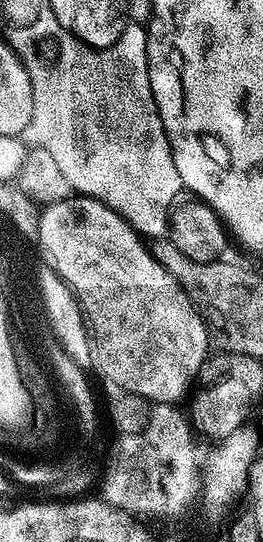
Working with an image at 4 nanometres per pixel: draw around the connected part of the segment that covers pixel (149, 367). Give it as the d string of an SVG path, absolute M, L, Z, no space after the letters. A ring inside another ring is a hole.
M71 195L66 201L44 206L39 216L39 256L65 281L80 305L91 334L91 359L93 355L98 375L106 377L110 386L126 389L150 403L181 403L185 392L194 388L211 353L209 328L189 296L154 259L148 244L111 207L90 197Z

